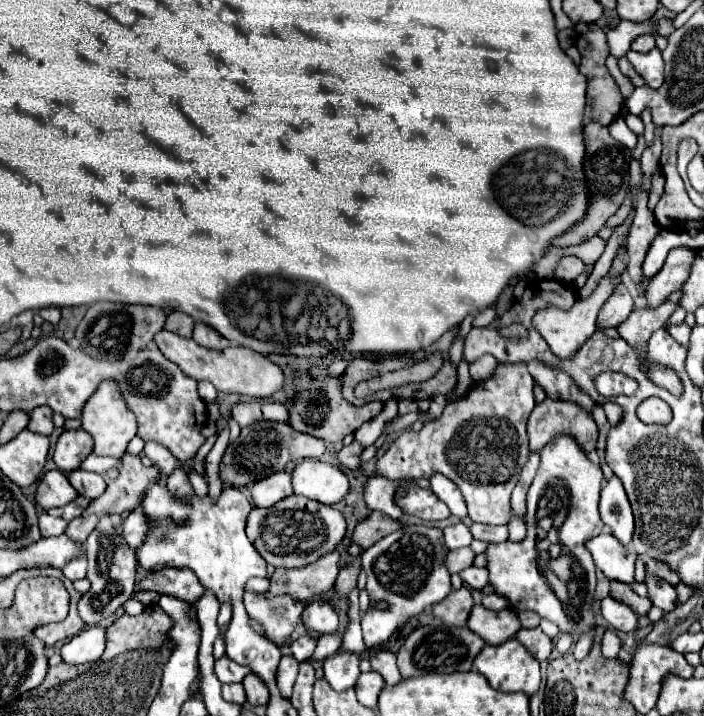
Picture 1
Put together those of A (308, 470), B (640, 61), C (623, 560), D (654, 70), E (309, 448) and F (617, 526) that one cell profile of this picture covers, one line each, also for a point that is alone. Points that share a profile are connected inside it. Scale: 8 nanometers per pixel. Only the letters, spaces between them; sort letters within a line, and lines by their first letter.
A
B D
C
E
F

